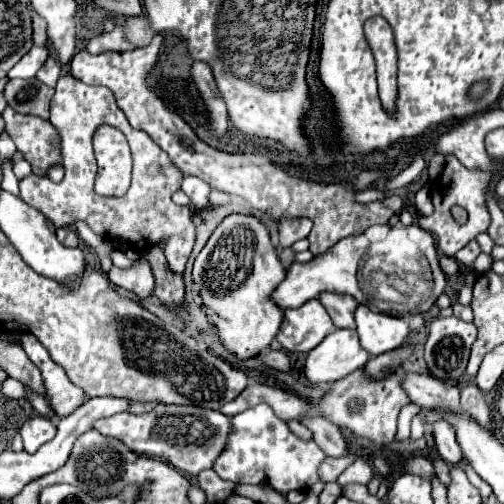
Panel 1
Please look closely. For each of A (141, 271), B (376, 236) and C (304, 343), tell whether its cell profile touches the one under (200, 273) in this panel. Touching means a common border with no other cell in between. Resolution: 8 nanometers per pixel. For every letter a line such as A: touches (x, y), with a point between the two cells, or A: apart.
A: apart
B: touches (274, 290)
C: touches (279, 325)

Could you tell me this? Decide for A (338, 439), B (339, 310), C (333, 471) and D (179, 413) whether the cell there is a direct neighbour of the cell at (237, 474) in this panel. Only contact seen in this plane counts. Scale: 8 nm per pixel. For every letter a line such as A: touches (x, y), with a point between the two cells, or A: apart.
A: touches (319, 447)
B: apart
C: touches (317, 469)
D: touches (225, 443)

